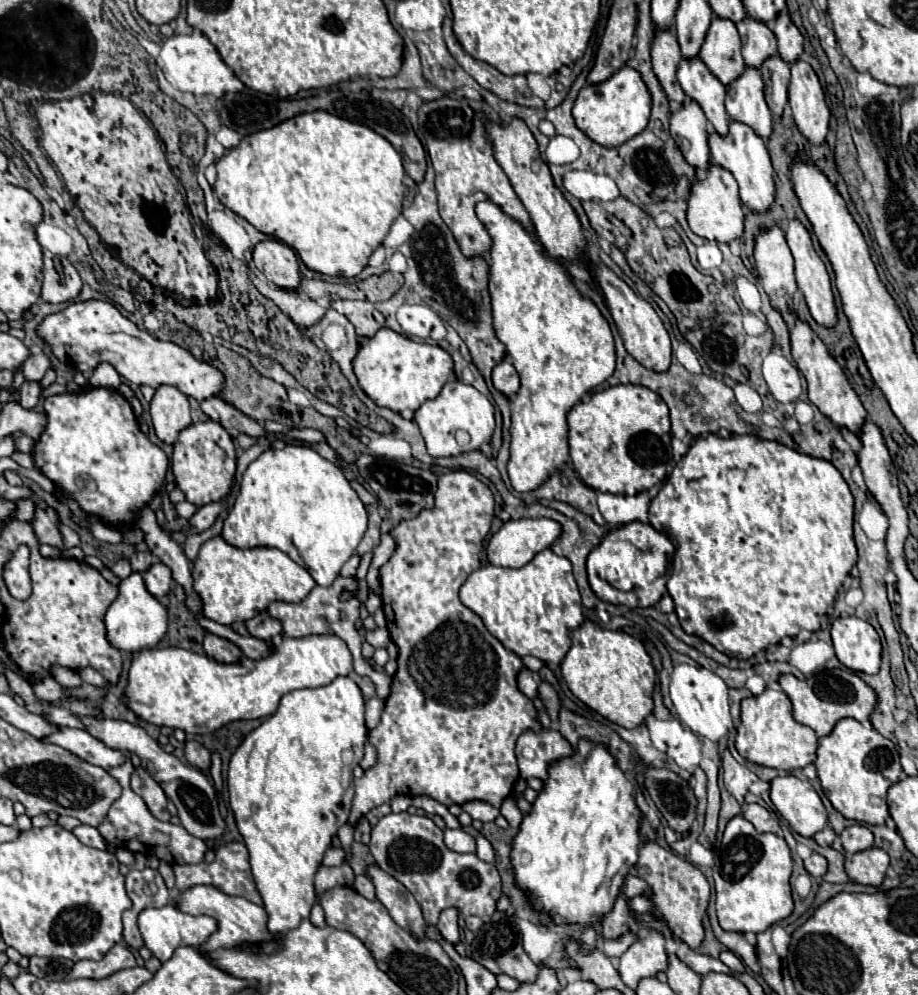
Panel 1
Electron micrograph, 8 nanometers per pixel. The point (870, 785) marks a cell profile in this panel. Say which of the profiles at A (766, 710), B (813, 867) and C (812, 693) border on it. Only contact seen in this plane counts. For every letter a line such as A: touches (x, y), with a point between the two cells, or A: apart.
A: touches (817, 750)
B: apart
C: touches (838, 721)

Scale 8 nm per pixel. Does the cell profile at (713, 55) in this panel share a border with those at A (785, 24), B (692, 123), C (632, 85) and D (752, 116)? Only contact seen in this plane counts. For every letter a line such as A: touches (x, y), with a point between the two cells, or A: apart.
A: apart
B: apart
C: apart
D: touches (736, 76)

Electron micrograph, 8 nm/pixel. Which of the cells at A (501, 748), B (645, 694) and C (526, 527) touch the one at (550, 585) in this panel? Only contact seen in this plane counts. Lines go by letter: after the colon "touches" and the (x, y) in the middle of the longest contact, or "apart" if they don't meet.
A: touches (481, 618)
B: touches (571, 641)
C: touches (522, 565)

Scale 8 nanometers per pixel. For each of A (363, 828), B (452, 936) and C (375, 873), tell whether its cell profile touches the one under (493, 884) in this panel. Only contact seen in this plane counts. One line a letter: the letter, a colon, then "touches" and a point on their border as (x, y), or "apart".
A: touches (370, 835)
B: touches (444, 909)
C: touches (406, 888)

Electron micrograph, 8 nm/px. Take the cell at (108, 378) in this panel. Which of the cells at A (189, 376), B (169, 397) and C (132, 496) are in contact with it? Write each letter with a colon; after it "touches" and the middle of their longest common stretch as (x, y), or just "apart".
A: touches (109, 363)
B: apart
C: touches (103, 387)

